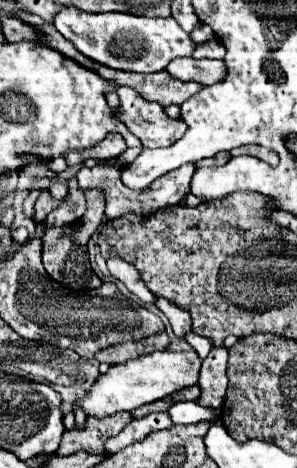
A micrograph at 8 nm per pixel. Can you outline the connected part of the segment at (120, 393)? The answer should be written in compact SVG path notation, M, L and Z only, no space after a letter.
M162 350L128 360L124 364L110 366L106 374L100 374L94 380L92 388L86 392L84 400L78 402L78 406L86 412L86 416L94 416L94 418L106 418L116 412L132 412L134 408L166 398L186 386L194 386L198 382L200 364L202 360L194 350L188 352Z

